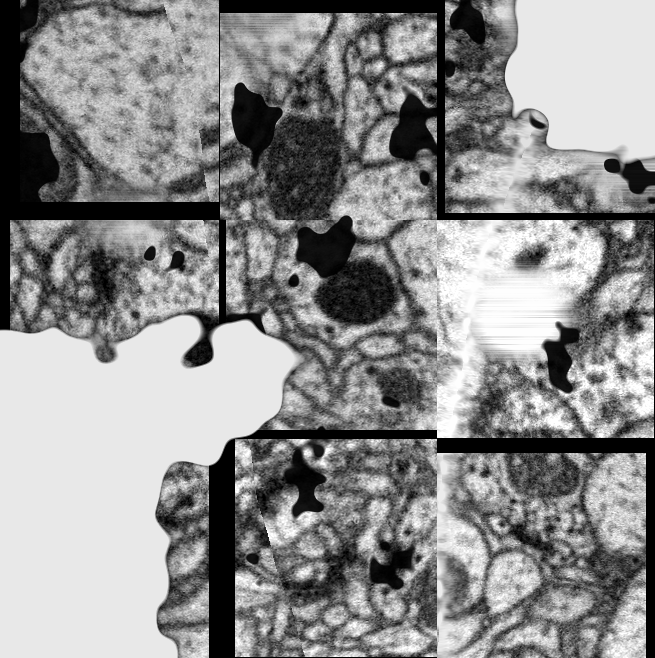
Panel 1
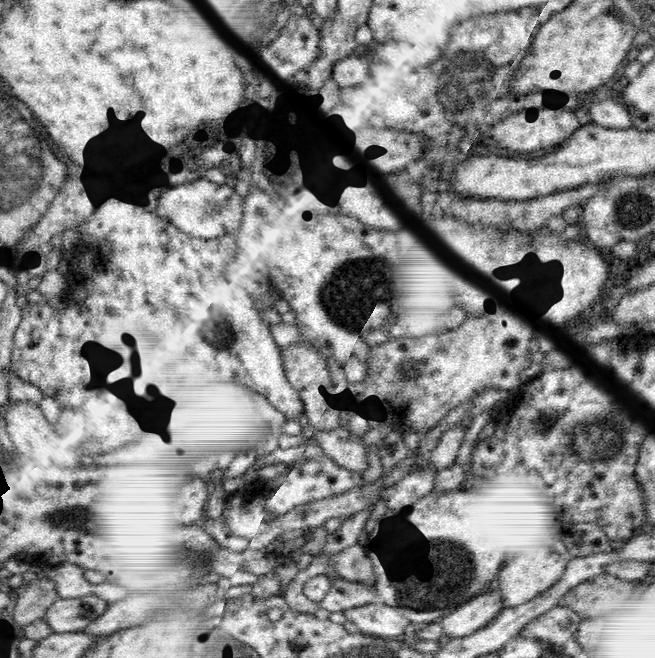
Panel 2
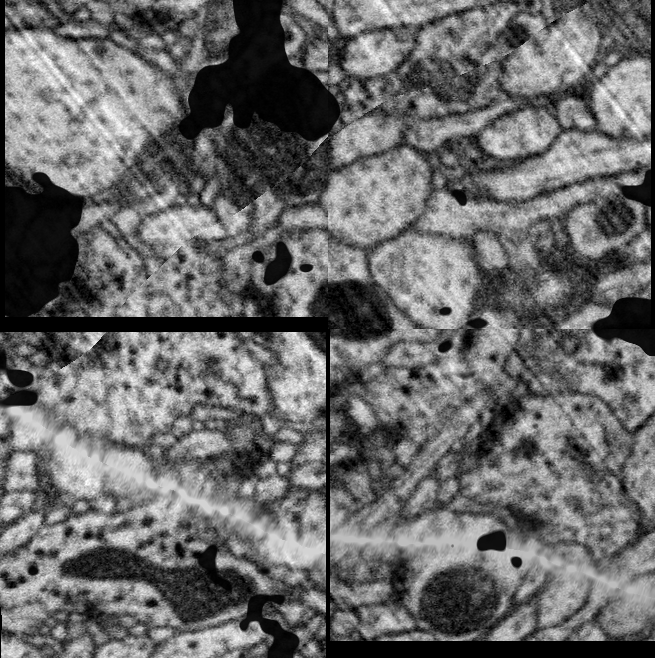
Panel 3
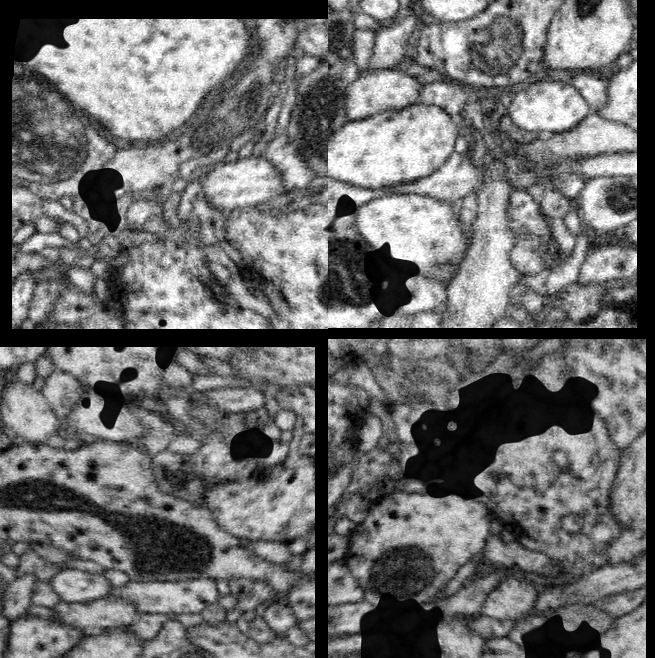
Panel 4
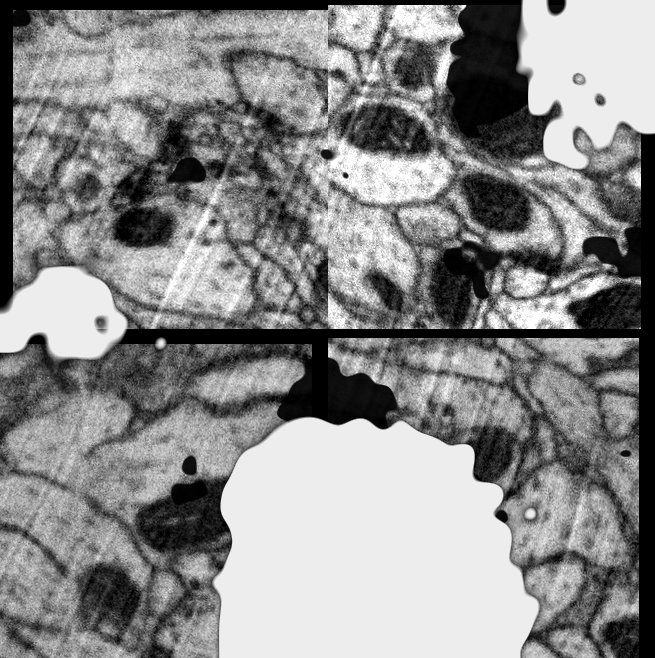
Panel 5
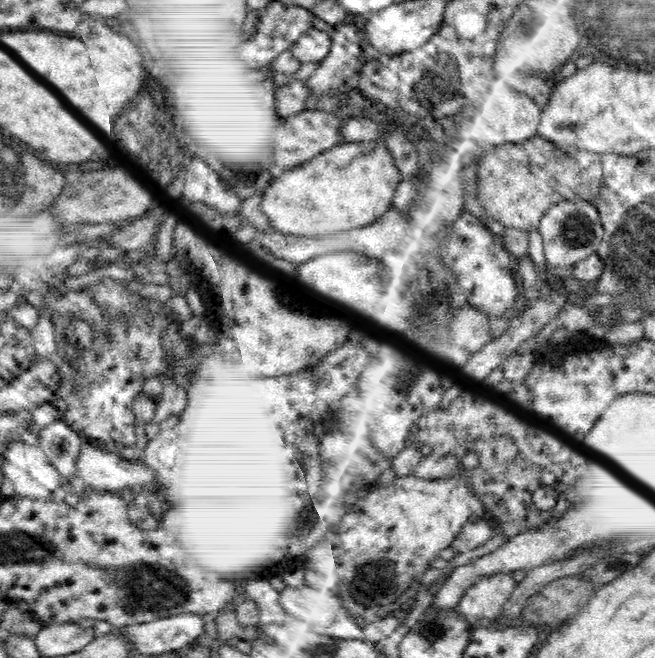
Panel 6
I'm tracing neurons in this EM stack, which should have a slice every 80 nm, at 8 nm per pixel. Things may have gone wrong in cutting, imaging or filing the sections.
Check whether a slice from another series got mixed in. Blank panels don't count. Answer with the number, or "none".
5

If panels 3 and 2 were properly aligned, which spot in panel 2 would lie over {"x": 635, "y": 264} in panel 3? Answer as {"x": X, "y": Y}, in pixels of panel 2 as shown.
{"x": 647, "y": 266}

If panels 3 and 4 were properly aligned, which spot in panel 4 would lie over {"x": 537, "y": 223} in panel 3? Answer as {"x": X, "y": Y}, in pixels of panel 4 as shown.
{"x": 547, "y": 190}

